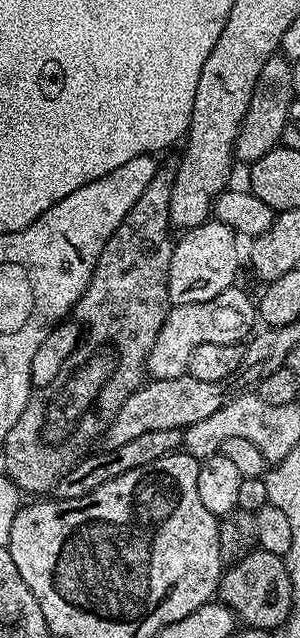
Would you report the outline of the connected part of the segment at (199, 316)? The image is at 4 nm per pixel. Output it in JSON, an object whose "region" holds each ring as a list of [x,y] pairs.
{"region":[[[232,287],[221,291],[221,295],[205,299],[205,303],[172,305],[147,356],[147,373],[154,379],[177,379],[186,374],[189,355],[193,355],[193,350],[201,347],[201,343],[237,345],[250,338],[256,328],[254,325],[257,325],[257,305],[253,297],[239,288]]]}

